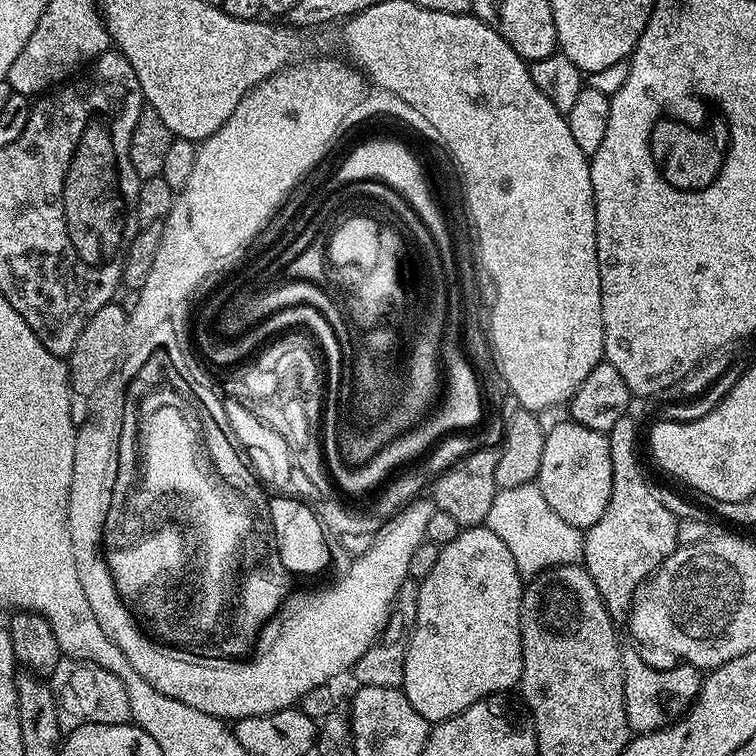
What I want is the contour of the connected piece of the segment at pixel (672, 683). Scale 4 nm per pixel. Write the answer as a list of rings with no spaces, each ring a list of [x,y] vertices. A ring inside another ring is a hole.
[[[625,647],[622,652],[624,661],[624,701],[629,729],[633,733],[643,734],[664,728],[679,720],[700,693],[702,683],[701,669],[693,664],[677,663],[677,668],[651,668],[635,647]]]

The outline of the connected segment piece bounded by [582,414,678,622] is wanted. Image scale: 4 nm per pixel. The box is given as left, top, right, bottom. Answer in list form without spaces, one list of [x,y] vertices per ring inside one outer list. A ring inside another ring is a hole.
[[[626,414],[614,422],[614,426],[607,432],[610,442],[610,462],[612,463],[612,493],[606,514],[594,522],[584,532],[584,559],[582,567],[594,578],[594,586],[598,586],[600,596],[608,608],[608,613],[613,621],[620,622],[627,617],[632,601],[636,599],[643,583],[649,579],[658,569],[660,564],[670,554],[675,552],[677,517],[672,517],[672,512],[652,493],[644,472],[640,469],[640,460],[636,457],[636,420],[632,414]]]

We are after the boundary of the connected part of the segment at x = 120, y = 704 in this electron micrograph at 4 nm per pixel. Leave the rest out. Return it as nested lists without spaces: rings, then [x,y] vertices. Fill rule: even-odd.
[[[61,657],[48,681],[54,694],[61,733],[67,734],[90,724],[125,724],[131,719],[125,686],[110,671],[94,663]]]

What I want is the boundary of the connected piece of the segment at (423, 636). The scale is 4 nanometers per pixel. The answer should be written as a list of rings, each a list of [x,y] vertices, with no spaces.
[[[487,526],[461,530],[454,542],[441,547],[434,570],[419,581],[419,586],[416,625],[407,637],[404,649],[402,690],[410,706],[414,706],[422,718],[439,722],[474,706],[474,702],[507,693],[507,688],[515,689],[520,682],[524,661],[520,611],[526,584],[518,566],[514,566],[514,554],[506,550],[506,542]]]

